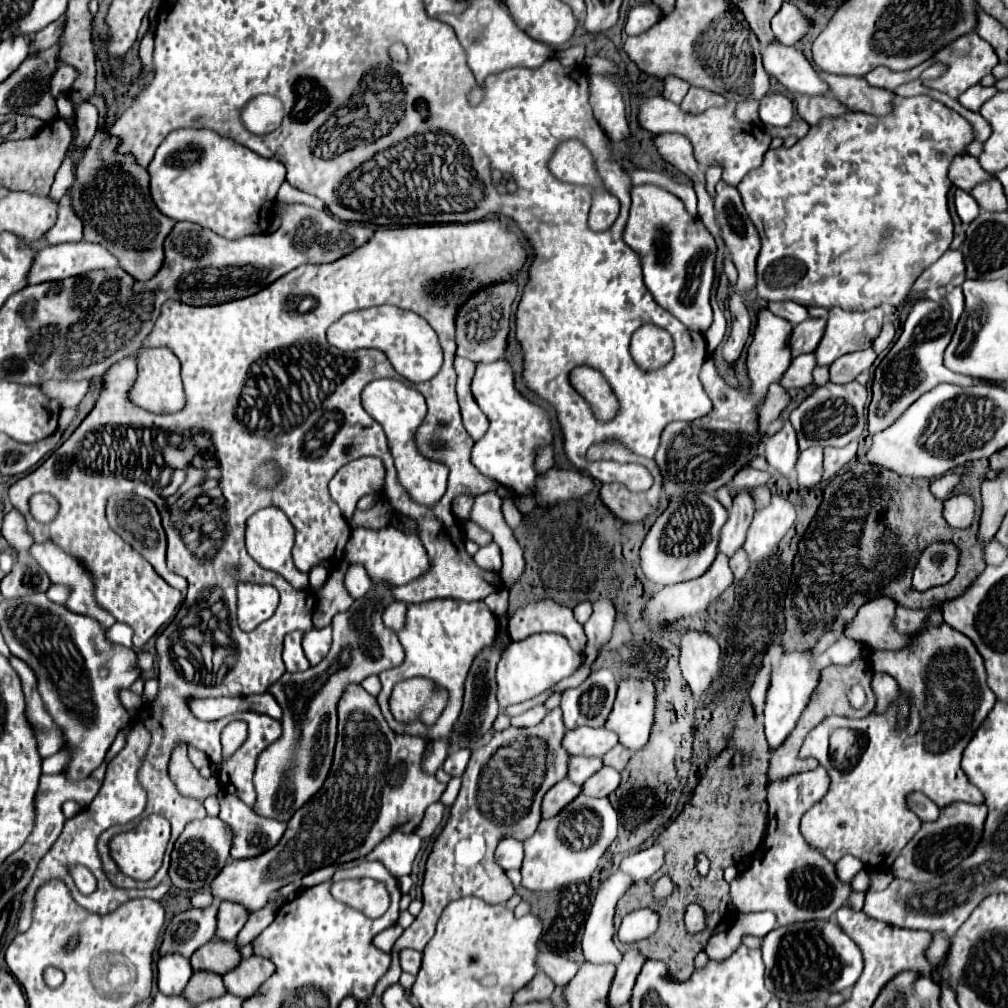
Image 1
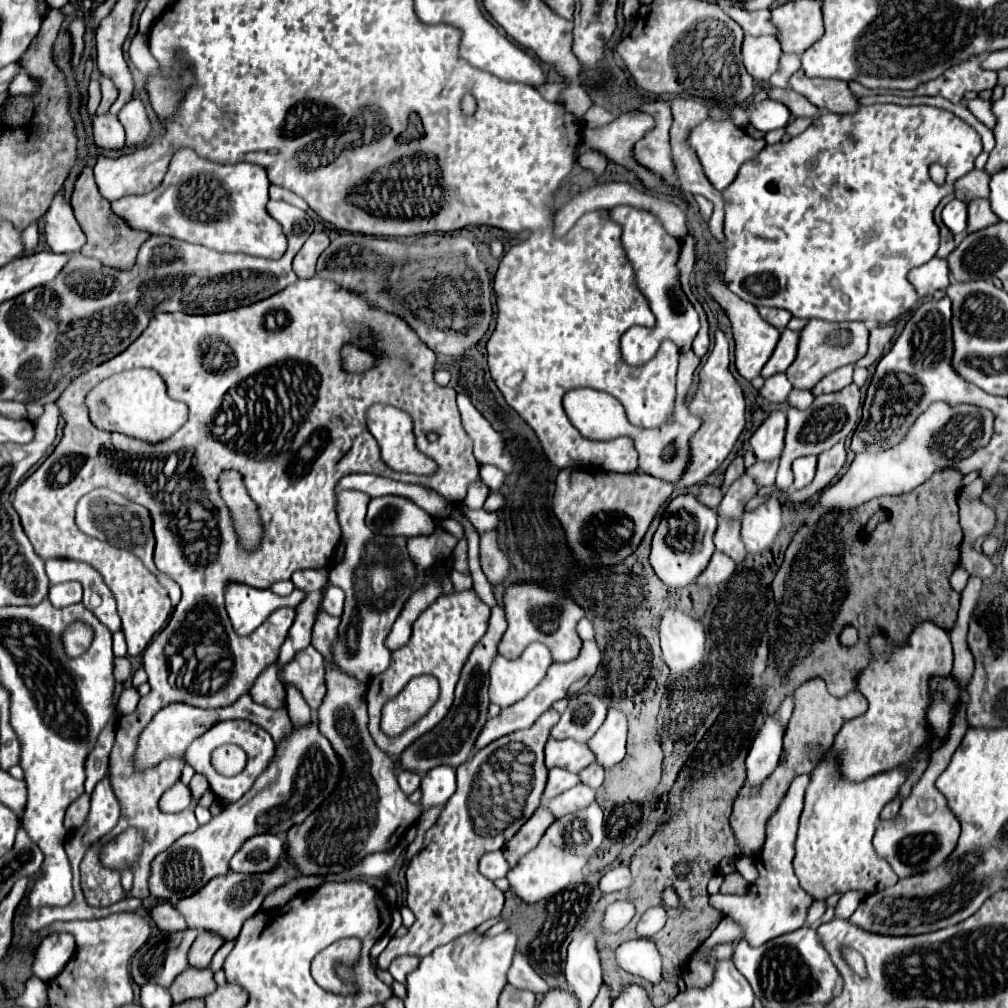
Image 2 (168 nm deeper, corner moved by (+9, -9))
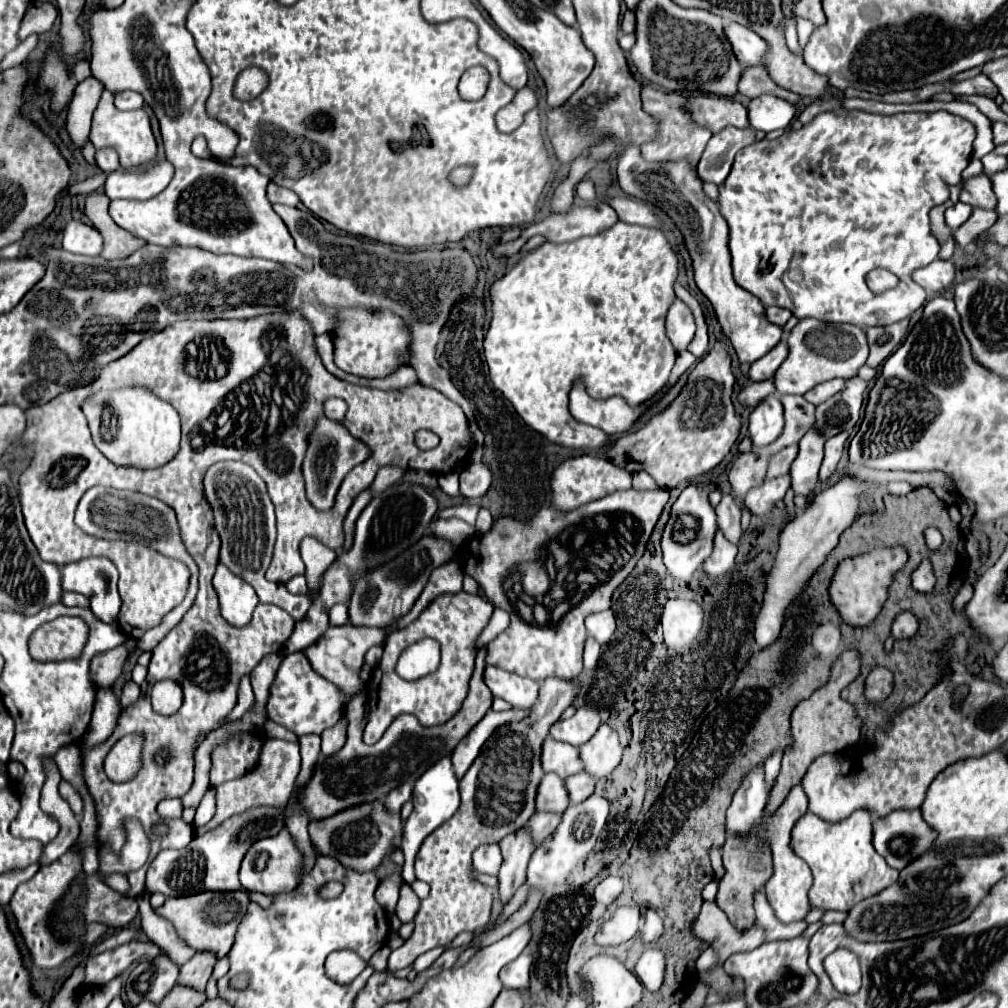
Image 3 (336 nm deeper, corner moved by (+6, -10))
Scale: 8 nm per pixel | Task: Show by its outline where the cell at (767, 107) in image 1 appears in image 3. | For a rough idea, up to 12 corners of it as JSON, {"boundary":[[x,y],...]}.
{"boundary":[[776,96],[754,98],[748,120],[754,130],[790,128],[796,108]]}

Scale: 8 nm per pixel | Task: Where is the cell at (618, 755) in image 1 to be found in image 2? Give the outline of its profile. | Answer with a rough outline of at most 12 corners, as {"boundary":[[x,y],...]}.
{"boundary":[[591,763],[579,771],[581,783],[591,789],[601,787],[603,767]]}

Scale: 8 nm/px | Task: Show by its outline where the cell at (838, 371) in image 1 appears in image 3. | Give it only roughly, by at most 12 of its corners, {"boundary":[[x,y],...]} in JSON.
{"boundary":[[842,378],[814,386],[804,398],[814,406],[826,402],[846,384]]}

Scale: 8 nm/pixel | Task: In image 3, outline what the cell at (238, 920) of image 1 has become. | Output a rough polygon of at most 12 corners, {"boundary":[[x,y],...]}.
{"boundary":[[196,952],[180,968],[180,984],[204,990],[214,952]]}

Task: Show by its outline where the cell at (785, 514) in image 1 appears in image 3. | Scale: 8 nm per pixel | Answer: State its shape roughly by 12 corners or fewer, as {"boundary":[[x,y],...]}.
{"boundary":[[790,476],[764,480],[746,494],[744,504],[756,518],[770,516],[784,498]]}

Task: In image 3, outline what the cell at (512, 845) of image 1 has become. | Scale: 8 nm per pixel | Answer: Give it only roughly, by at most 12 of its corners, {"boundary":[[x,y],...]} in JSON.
{"boundary":[[498,844],[476,848],[476,872],[498,876]]}

